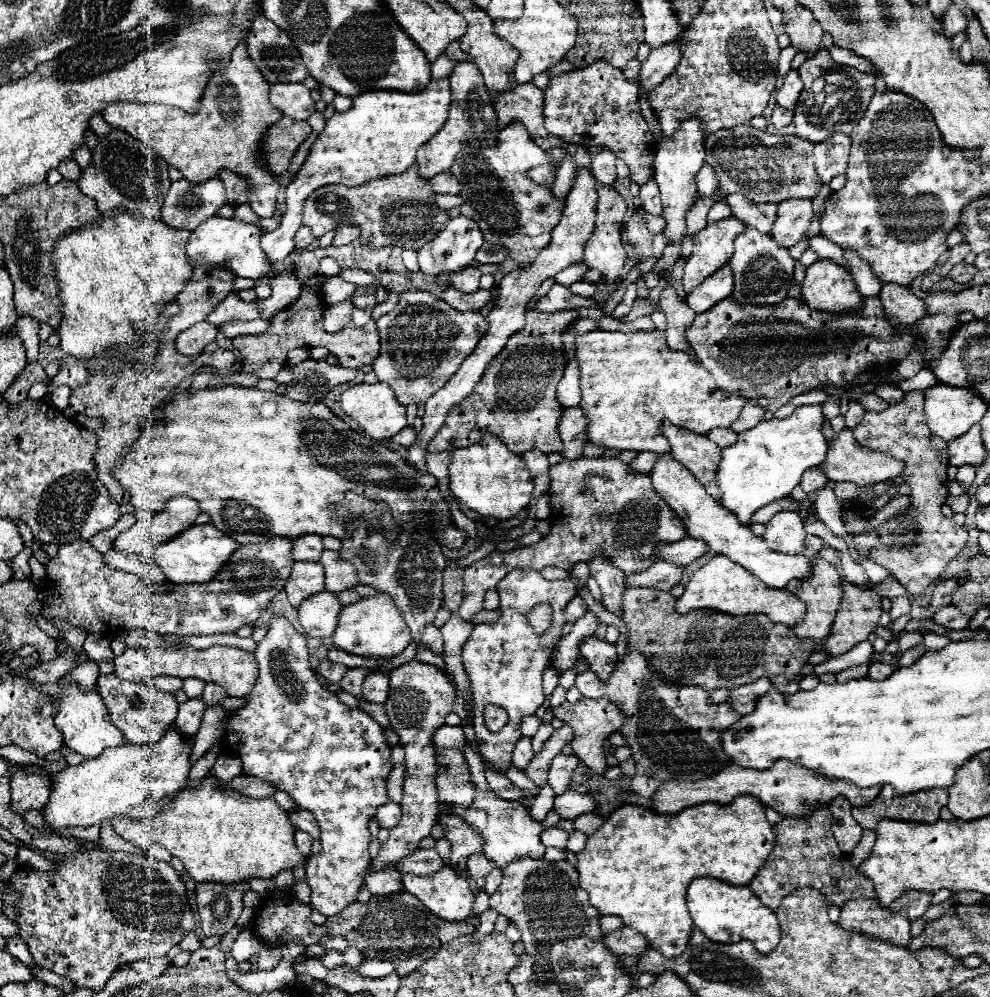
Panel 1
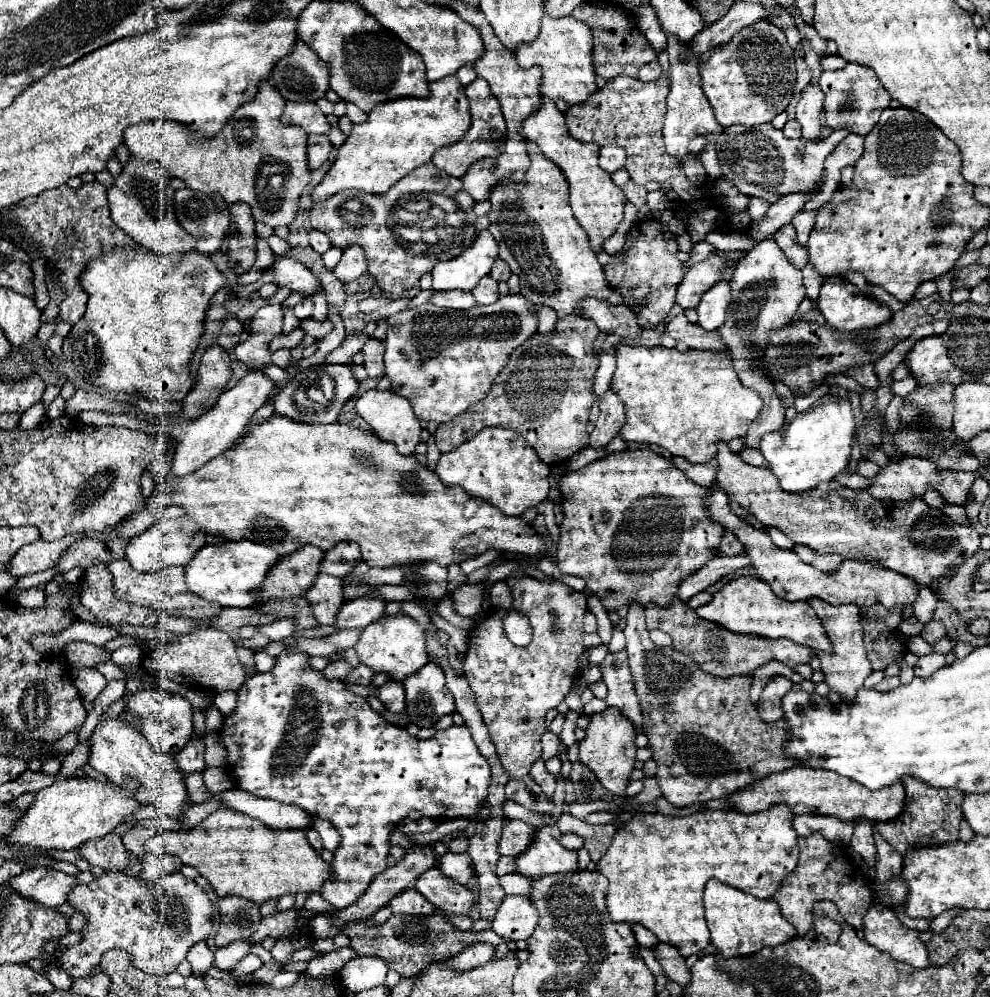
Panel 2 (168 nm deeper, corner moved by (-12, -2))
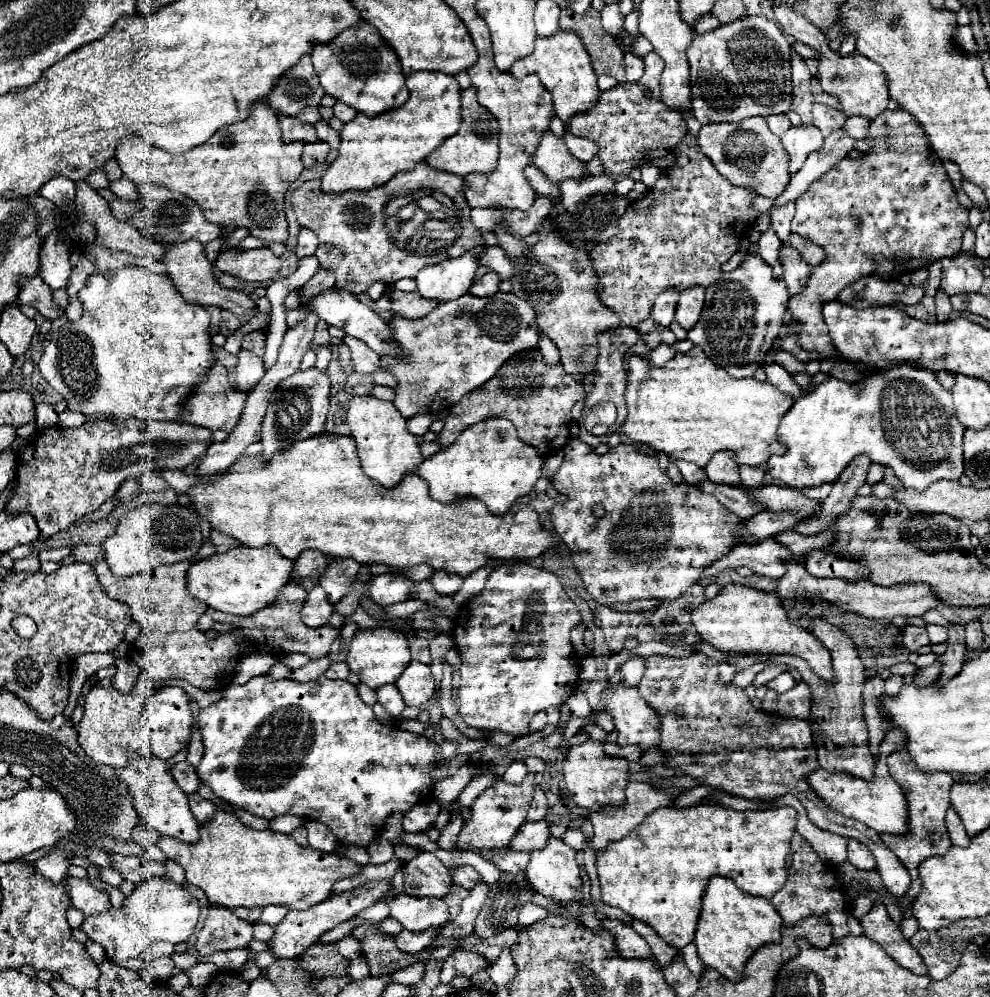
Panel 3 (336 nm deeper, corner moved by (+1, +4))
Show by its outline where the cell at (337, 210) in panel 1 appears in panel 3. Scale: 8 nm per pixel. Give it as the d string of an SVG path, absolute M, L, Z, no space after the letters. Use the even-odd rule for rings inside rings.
M426 162L416 164L412 172L396 174L390 182L376 190L352 190L332 196L324 194L316 186L320 186L320 180L300 184L292 194L292 208L296 212L298 224L318 236L320 244L316 248L316 258L320 260L324 270L334 274L336 288L344 288L352 294L366 292L378 278L382 278L386 284L394 284L402 278L414 278L422 270L422 266L458 258L470 248L484 244L480 230L476 230L474 224L466 222L456 222L452 226L424 226L424 234L416 234L416 240L412 240L412 236L408 240L406 234L402 240L386 240L384 208L394 196L416 192L420 188L432 188L444 192L452 200L462 198L462 176L432 170L432 166L428 166Z

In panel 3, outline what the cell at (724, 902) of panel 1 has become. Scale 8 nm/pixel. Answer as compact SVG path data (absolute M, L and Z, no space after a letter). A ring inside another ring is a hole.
M714 876L702 898L702 914L696 928L694 944L702 962L708 968L718 970L728 980L740 980L748 958L764 944L780 942L782 918L766 898L750 896L740 890L732 880Z

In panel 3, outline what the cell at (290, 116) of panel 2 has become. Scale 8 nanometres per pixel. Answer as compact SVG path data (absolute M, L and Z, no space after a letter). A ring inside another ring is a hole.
M282 116L280 118L280 130L282 130L282 138L284 142L316 142L316 128L310 124L300 122L294 116Z

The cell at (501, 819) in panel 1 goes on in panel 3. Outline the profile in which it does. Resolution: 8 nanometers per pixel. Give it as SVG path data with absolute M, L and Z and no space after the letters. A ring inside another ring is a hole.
M550 836L548 844L544 850L534 850L530 854L530 862L528 862L528 868L524 870L528 880L532 882L532 888L538 890L542 896L546 898L552 898L560 904L568 904L568 902L580 902L582 900L582 878L580 878L580 868L576 864L576 852L564 844L562 840Z

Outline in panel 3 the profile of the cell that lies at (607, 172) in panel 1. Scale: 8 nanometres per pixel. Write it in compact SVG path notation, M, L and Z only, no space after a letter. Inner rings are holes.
M568 130L564 132L564 142L570 150L572 156L580 158L582 162L588 162L596 156L596 144L592 140L586 140L586 138L578 138L574 134L568 134Z

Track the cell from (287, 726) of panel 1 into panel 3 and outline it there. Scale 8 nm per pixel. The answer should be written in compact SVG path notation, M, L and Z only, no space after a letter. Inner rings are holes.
M256 676L246 684L230 684L224 692L222 692L222 700L200 710L198 712L198 728L202 734L202 742L204 742L204 758L202 762L196 766L196 772L200 776L200 780L222 800L248 810L254 816L272 820L284 814L294 814L294 816L302 816L302 818L312 818L312 820L320 820L324 824L330 826L330 830L334 832L334 836L338 838L338 842L342 844L354 844L354 846L368 846L372 840L376 840L382 834L382 826L384 820L394 814L394 812L408 812L412 806L430 800L430 788L432 788L432 778L430 772L434 770L434 758L442 756L442 758L454 758L456 752L456 742L452 740L444 740L442 744L436 744L434 740L428 740L426 736L416 736L412 732L404 732L398 726L386 726L382 722L378 722L378 718L372 712L372 706L366 706L360 700L360 694L356 690L356 686L352 686L346 680L328 680L324 676L316 678L314 682L292 682L292 680L282 680L282 682L274 682L270 676Z

